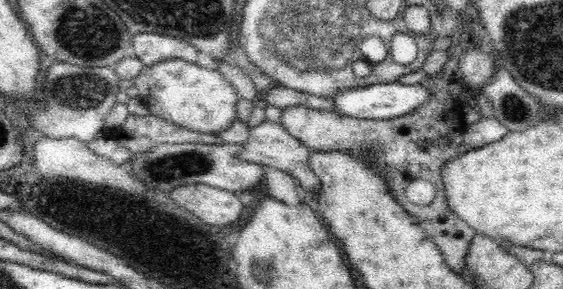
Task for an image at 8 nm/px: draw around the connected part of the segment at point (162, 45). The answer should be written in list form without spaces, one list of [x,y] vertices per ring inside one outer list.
[[[138,33],[130,38],[131,55],[142,61],[145,66],[170,59],[182,59],[195,63],[197,48],[172,36],[158,33]]]

